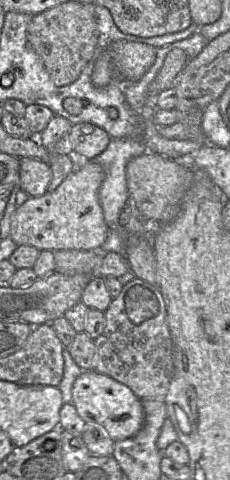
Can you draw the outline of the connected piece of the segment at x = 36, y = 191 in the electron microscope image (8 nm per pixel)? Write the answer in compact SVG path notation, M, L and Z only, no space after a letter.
M30 157L19 158L19 163L18 188L31 197L45 194L52 178L49 164Z

